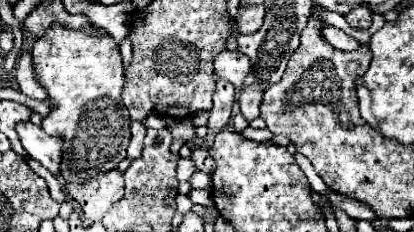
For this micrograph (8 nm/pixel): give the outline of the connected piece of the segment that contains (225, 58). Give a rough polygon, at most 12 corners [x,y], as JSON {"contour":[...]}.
{"contour":[[223,50],[215,58],[215,74],[235,88],[251,72],[243,52]]}

